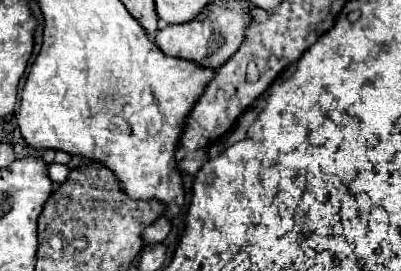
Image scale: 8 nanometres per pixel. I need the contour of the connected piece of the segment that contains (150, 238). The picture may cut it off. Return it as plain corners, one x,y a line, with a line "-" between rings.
161,216
143,232
142,238
145,245
163,242
172,229
172,221
166,216

